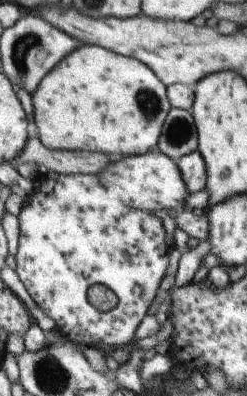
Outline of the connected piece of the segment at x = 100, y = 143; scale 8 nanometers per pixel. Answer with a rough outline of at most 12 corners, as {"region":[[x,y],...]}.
{"region":[[81,44],[31,97],[52,151],[147,154],[172,106],[134,57]]}

